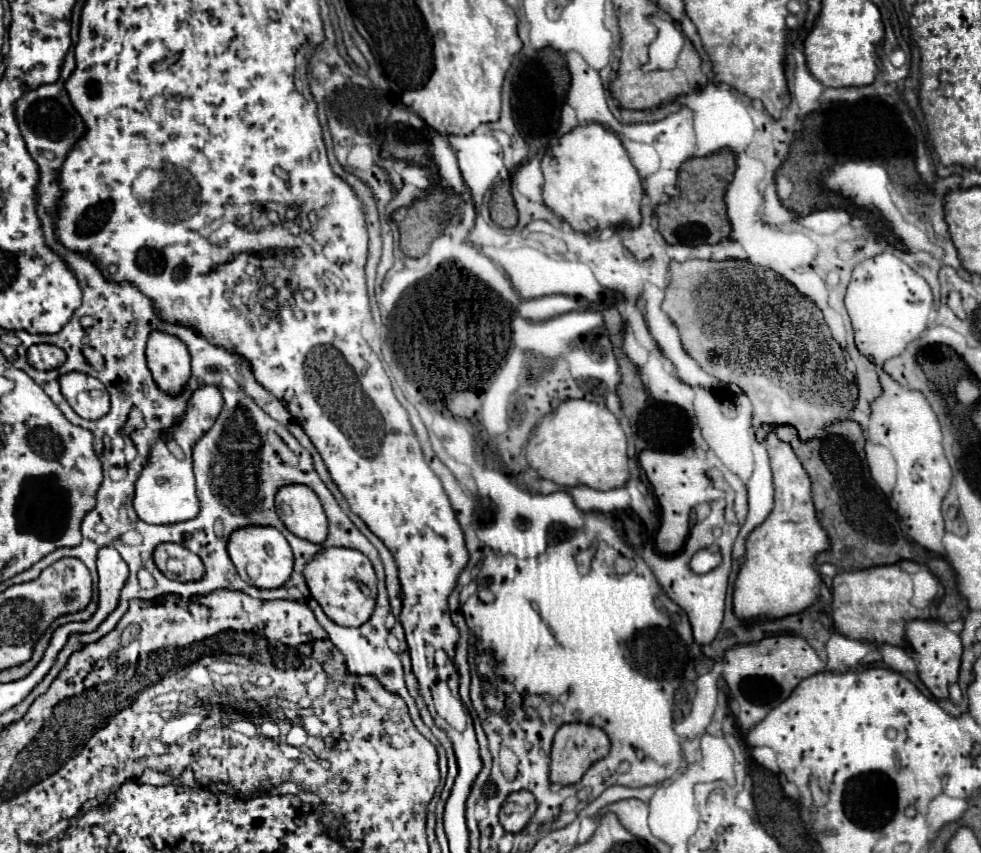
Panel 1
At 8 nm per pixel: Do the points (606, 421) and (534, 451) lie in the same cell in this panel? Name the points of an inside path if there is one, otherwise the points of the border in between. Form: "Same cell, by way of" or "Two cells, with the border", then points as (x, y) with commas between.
Same cell, by way of (573, 449)

